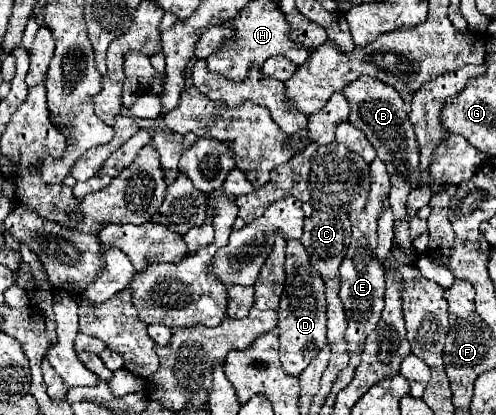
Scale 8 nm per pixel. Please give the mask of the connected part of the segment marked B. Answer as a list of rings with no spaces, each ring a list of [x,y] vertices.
[[[360,76],[358,80],[346,84],[342,94],[350,102],[348,120],[366,134],[366,138],[372,142],[378,158],[386,164],[386,170],[390,176],[390,186],[392,186],[392,190],[388,194],[388,202],[394,212],[394,218],[410,222],[412,238],[428,232],[426,220],[420,220],[418,216],[412,216],[412,218],[406,216],[406,198],[412,188],[418,188],[420,168],[418,168],[418,142],[414,136],[414,128],[408,118],[404,100],[392,86],[386,86],[378,78],[370,78],[370,76]]]

